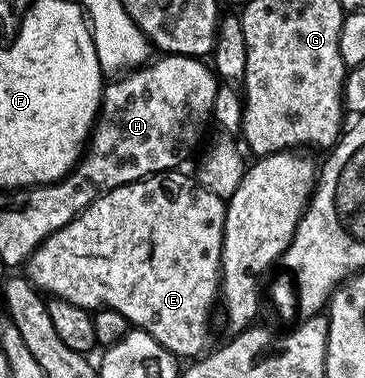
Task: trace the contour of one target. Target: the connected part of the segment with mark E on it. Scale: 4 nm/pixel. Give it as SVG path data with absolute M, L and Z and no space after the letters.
M178 173L152 174L148 178L142 178L132 184L124 184L120 188L112 188L108 193L100 195L91 206L84 208L84 212L80 212L69 224L60 228L60 232L54 232L48 240L44 240L44 244L35 248L25 263L24 274L35 288L50 298L68 300L68 304L76 304L91 312L103 308L120 312L120 316L127 318L131 327L151 334L169 354L182 360L190 360L207 349L206 341L210 338L210 322L206 319L206 314L213 312L214 301L217 303L220 298L222 237L226 219L226 202L220 196L213 195L212 192L199 185L190 174L188 176Z

